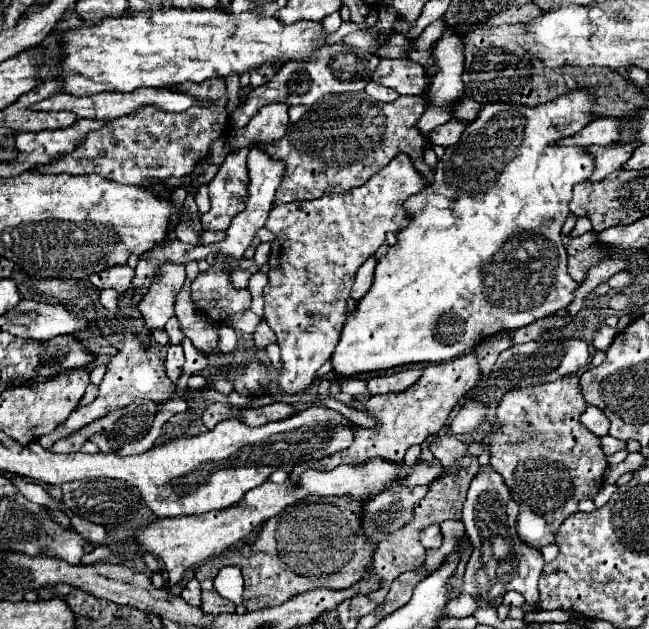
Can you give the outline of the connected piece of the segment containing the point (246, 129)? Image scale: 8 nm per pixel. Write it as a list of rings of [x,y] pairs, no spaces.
[[[282,103],[264,105],[248,125],[234,129],[230,135],[232,151],[252,145],[266,145],[266,141],[278,141],[278,137],[286,135],[288,127],[288,107]]]

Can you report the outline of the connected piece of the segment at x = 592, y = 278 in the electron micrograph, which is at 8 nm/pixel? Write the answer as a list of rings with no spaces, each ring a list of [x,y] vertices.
[[[608,259],[608,261],[604,261],[602,265],[592,267],[592,269],[588,271],[588,277],[580,283],[580,287],[578,287],[578,291],[576,291],[574,303],[568,305],[566,311],[562,311],[562,313],[576,315],[576,313],[580,311],[580,307],[584,305],[584,297],[586,297],[592,289],[596,289],[596,285],[600,285],[602,281],[608,281],[614,273],[618,273],[618,271],[622,271],[622,269],[626,269],[626,263],[620,261],[620,259]]]

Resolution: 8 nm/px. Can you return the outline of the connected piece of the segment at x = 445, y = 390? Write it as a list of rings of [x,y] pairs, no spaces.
[[[474,351],[468,355],[462,355],[454,361],[448,361],[448,363],[424,365],[422,377],[414,383],[414,387],[406,389],[406,393],[372,395],[368,399],[364,409],[376,417],[376,421],[378,421],[376,429],[360,429],[354,425],[354,443],[348,449],[328,455],[320,461],[296,465],[292,471],[292,479],[298,481],[298,475],[302,471],[306,471],[308,467],[328,471],[342,463],[362,463],[372,457],[386,457],[390,461],[402,461],[404,453],[410,445],[422,443],[428,435],[438,433],[442,429],[452,407],[478,383],[478,379],[480,379],[480,365],[478,365],[478,355]]]

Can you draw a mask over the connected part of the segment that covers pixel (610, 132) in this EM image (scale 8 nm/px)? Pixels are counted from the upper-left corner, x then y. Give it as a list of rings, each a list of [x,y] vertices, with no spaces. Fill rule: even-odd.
[[[602,117],[588,123],[582,131],[576,135],[558,141],[558,145],[578,145],[578,147],[590,147],[590,145],[610,145],[620,139],[620,119],[614,117]]]

